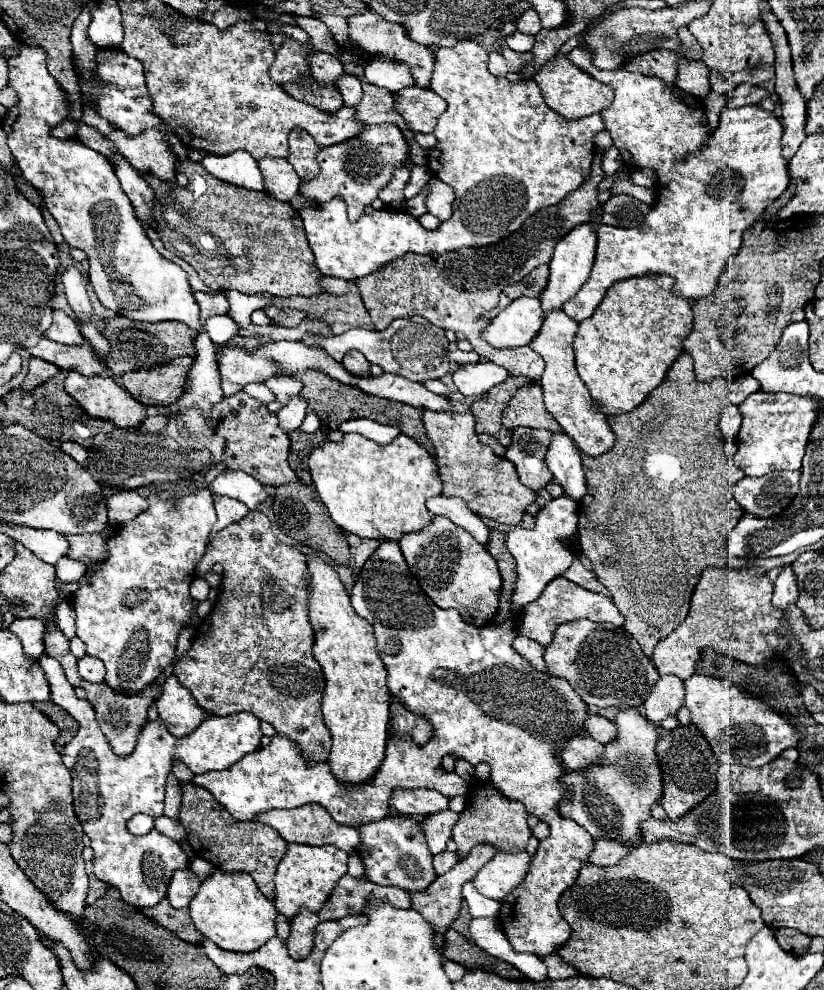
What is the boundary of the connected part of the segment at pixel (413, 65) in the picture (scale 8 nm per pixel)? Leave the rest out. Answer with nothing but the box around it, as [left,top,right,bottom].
[348,9,434,87]

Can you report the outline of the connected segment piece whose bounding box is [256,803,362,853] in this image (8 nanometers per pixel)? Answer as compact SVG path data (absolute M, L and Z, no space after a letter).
M316 803L304 805L304 807L300 807L300 809L290 809L290 811L272 809L272 811L268 811L268 813L262 813L260 817L256 817L256 821L274 827L274 829L282 835L282 839L286 839L288 843L334 845L334 847L338 847L338 849L344 849L346 853L352 853L352 851L362 843L362 837L360 837L360 831L358 831L358 829L354 829L354 827L344 827L344 825L332 821L332 817L328 815L328 811L324 811L322 805L316 805Z

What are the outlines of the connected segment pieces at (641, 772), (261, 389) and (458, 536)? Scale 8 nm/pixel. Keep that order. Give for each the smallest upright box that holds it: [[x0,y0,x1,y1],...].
[[558,709,662,845],[244,383,276,405],[398,517,502,627]]

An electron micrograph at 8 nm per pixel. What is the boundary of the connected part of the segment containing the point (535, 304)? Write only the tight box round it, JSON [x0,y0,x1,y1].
[482,299,540,349]

